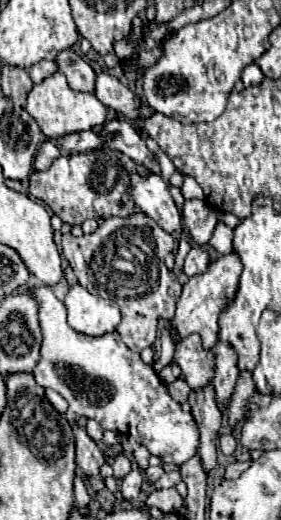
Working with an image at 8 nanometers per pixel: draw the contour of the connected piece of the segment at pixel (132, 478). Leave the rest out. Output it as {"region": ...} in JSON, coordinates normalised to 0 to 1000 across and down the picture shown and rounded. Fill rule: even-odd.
{"region":[[[470,894],[470,906],[427,929],[434,956],[448,963],[484,963],[491,948],[498,948],[498,933],[505,933],[505,906],[491,902],[491,894]]]}

